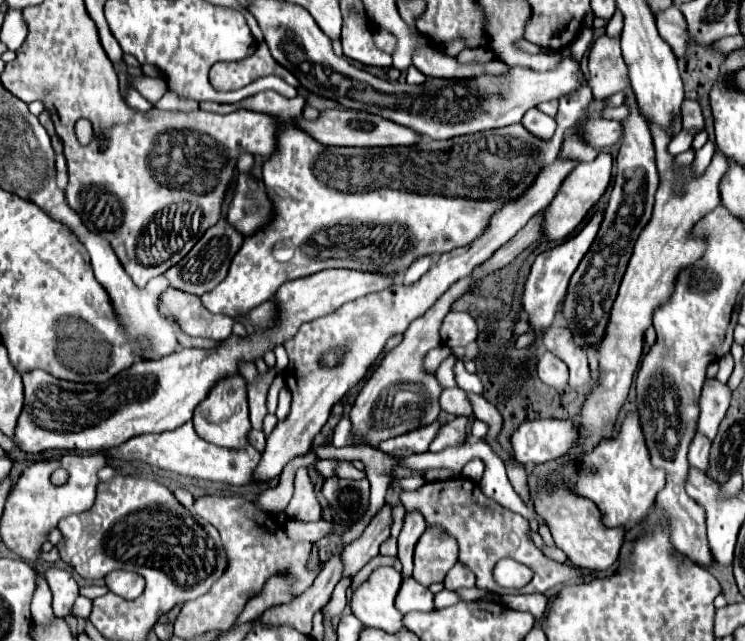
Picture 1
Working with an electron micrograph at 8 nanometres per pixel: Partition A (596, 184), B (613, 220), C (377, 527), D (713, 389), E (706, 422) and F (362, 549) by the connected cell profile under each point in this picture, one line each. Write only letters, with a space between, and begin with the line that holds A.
A
B
C F
D E

